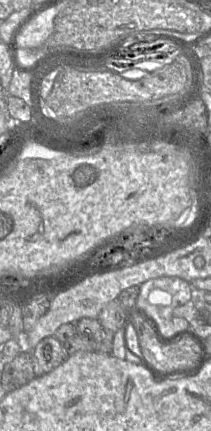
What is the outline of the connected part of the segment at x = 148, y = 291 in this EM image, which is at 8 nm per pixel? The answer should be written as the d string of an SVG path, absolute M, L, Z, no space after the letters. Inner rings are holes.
M173 276L150 279L140 285L137 297L137 311L145 313L159 326L161 334L168 339L190 329L192 306L195 303L195 289L191 283Z

